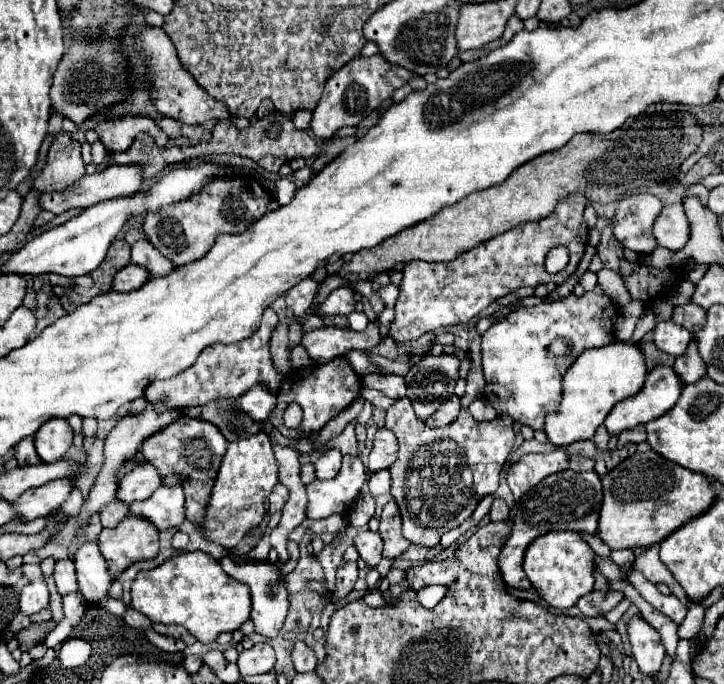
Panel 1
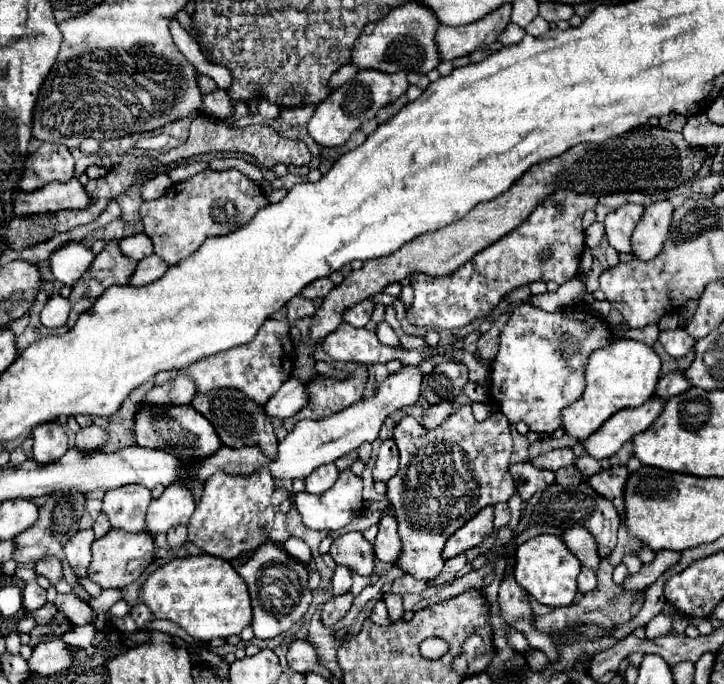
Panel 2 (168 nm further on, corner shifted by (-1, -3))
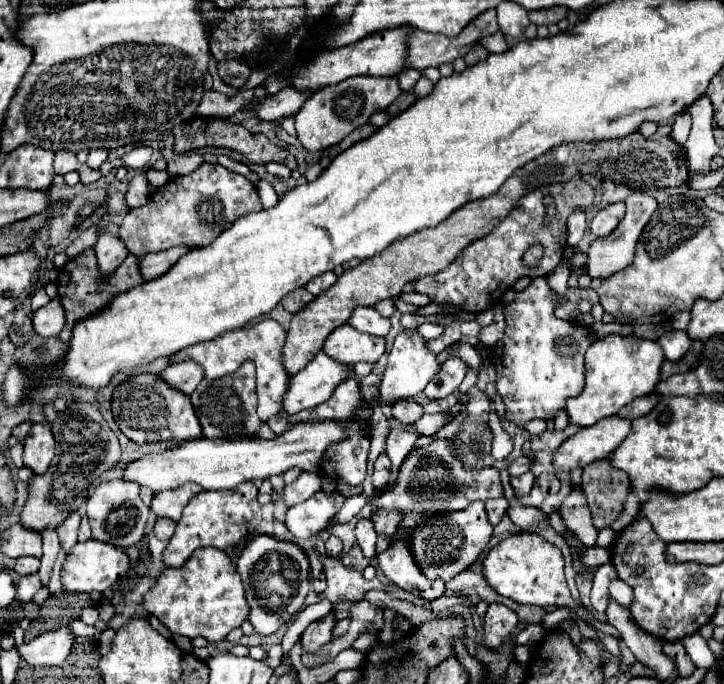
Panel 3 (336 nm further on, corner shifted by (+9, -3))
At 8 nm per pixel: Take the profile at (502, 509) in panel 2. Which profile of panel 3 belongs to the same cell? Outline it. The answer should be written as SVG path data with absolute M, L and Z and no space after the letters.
M502 497L502 499L490 499L490 501L486 501L486 513L488 513L488 519L490 519L492 525L500 523L500 519L506 513L506 499Z

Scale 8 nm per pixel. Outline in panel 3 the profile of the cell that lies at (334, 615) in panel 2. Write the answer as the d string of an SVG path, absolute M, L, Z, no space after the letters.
M328 613L322 621L310 623L308 629L302 633L302 647L306 653L316 653L322 645L326 645L332 637L332 627L336 625L334 613Z

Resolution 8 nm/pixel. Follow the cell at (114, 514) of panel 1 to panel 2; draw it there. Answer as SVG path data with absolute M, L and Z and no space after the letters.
M100 511L100 515L96 517L96 523L94 523L94 533L96 533L96 537L102 537L102 535L106 535L112 527L110 527L110 523L108 523L108 517L104 515L104 511Z

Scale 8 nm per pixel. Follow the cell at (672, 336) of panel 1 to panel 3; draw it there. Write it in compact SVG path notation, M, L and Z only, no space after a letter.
M668 331L658 339L658 343L662 345L668 361L680 361L690 349L690 337L686 331Z

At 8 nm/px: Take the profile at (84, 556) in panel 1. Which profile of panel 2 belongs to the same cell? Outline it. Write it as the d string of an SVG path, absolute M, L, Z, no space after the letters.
M84 529L78 531L66 545L64 545L64 553L66 559L72 567L72 571L76 573L78 579L88 579L88 567L90 567L90 545L94 541L94 531L92 529Z

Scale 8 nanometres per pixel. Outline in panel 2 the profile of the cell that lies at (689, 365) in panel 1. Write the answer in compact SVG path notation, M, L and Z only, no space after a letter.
M674 371L674 373L664 375L664 377L658 381L654 395L664 397L664 399L670 399L670 397L674 397L674 395L680 395L680 393L688 391L690 387L692 387L692 383L690 383L688 377L684 375L684 371Z

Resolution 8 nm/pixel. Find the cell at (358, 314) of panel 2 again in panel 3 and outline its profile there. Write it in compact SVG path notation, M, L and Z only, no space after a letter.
M358 307L350 319L350 325L360 333L370 335L388 335L390 319L382 317L374 307Z

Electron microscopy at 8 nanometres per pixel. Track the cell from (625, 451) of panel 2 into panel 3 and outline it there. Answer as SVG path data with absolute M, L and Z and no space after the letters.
M602 459L602 463L584 467L582 489L588 499L592 523L602 529L612 525L622 511L622 503L628 495L628 479L622 471L610 467L608 459Z

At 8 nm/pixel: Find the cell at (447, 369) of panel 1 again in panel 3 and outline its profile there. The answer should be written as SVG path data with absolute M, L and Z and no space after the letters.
M450 357L448 361L442 363L442 371L436 375L434 381L430 381L424 389L428 399L440 399L440 397L448 397L450 393L454 393L462 379L468 373L468 363L464 363L460 357Z

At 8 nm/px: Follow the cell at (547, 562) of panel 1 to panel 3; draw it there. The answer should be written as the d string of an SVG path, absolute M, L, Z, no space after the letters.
M520 531L512 537L506 537L504 541L500 541L484 557L482 573L486 577L486 583L498 595L512 599L514 603L536 605L536 607L556 607L556 605L571 607L581 620L598 627L598 630L607 635L621 639L620 633L614 626L595 621L592 614L572 598L568 591L568 585L566 585L566 579L564 579L564 557L562 557L560 549L536 533Z

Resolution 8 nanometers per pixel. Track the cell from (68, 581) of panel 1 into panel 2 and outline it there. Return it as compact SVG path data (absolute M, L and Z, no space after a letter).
M50 555L50 557L44 557L44 559L40 559L40 561L36 563L34 571L36 571L38 575L44 575L44 577L48 577L52 585L56 585L58 581L62 581L62 579L64 579L62 561L60 561L58 557L52 557L52 555Z

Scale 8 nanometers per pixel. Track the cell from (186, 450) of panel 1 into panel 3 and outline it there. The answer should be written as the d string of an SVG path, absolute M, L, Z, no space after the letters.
M138 373L122 381L112 393L112 415L120 431L134 443L190 441L202 437L202 427L190 397L164 383L156 373Z

